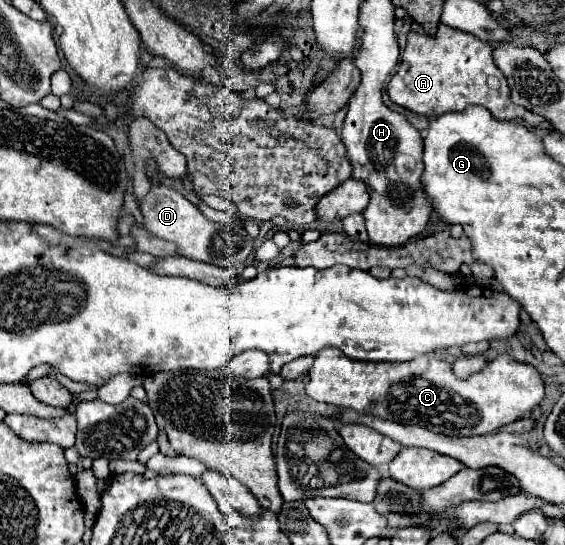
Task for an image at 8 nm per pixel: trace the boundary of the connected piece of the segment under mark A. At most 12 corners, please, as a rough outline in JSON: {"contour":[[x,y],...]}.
{"contour":[[448,25],[408,33],[388,95],[428,117],[510,101],[492,45]]}

